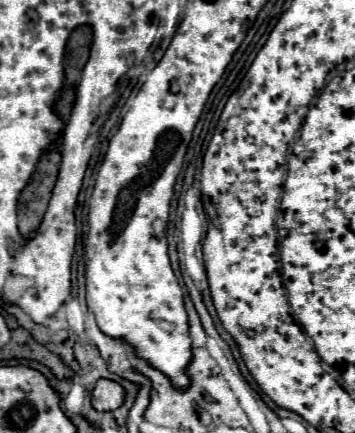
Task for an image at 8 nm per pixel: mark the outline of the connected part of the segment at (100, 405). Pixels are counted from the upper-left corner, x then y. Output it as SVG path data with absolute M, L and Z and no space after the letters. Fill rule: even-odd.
M100 380L92 392L92 406L98 412L116 410L124 400L122 388L112 380Z

